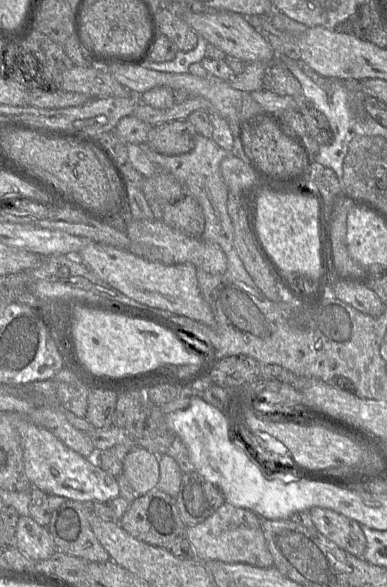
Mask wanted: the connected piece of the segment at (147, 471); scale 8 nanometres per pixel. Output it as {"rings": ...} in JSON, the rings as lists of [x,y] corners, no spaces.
{"rings":[[[145,448],[130,450],[123,458],[123,473],[137,496],[157,489],[159,456]]]}

